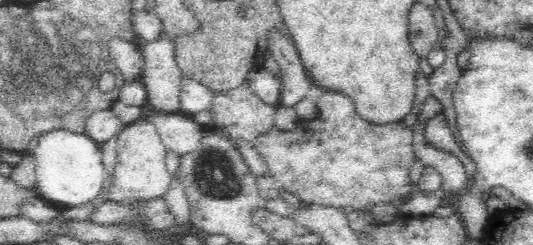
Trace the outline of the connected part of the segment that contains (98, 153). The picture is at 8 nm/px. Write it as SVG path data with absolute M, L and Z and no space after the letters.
M53 131L41 137L39 145L33 151L35 157L35 173L37 173L37 189L35 193L47 201L61 205L83 205L93 201L103 189L103 181L107 179L103 167L103 151L99 143L93 143L87 135Z

